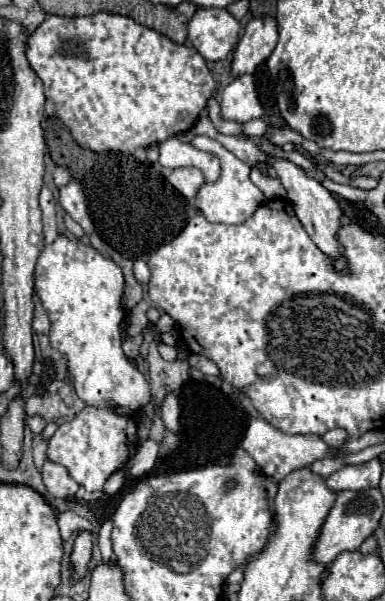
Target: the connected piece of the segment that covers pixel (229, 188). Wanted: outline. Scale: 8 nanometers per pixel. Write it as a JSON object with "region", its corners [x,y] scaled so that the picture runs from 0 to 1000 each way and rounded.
{"region":[[[504,226],[496,240],[514,246],[556,256],[561,263],[582,263],[582,276],[577,276],[577,293],[551,303],[551,306],[530,306],[514,323],[509,323],[509,346],[525,349],[525,356],[545,366],[545,369],[582,369],[582,373],[629,373],[639,369],[670,343],[681,343],[691,336],[691,326],[681,323],[681,316],[670,309],[655,306],[649,300],[649,276],[623,270],[603,253],[592,253],[566,233],[551,233],[540,226]]]}

